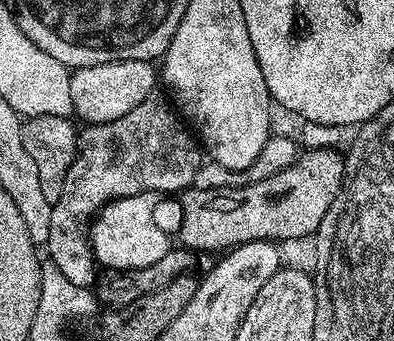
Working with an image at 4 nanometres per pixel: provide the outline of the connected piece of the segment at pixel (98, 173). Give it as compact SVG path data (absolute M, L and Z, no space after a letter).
M153 91L123 118L84 129L86 132L83 132L78 156L68 168L67 178L64 179L63 194L59 202L53 205L50 233L45 245L45 250L49 252L48 259L57 264L63 275L79 287L92 287L98 279L99 270L88 227L84 227L82 222L90 223L106 204L119 198L147 192L159 194L167 188L175 194L188 189L196 181L197 172L203 163L200 145L168 97L165 98L160 92Z

